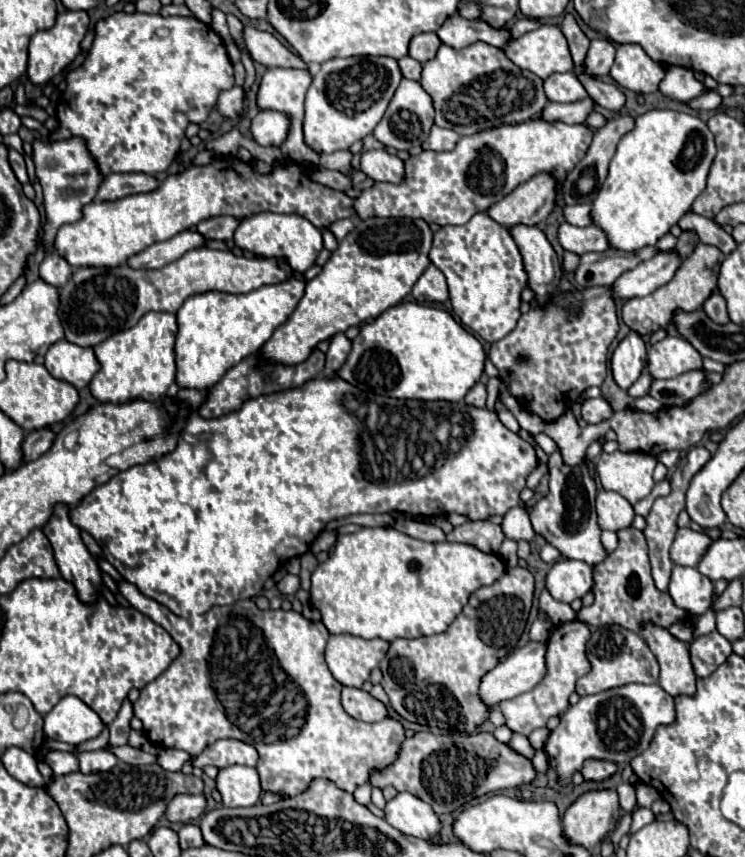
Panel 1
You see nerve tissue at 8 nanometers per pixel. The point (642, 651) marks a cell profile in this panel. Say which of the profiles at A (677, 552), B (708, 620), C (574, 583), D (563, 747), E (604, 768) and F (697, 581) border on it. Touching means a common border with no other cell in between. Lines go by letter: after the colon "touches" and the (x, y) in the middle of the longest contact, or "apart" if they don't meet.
A: apart
B: apart
C: apart
D: touches (618, 686)
E: apart
F: apart

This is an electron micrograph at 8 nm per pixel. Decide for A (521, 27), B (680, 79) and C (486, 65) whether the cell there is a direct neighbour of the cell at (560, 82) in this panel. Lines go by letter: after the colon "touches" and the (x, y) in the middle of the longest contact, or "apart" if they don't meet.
A: apart
B: apart
C: touches (544, 91)

